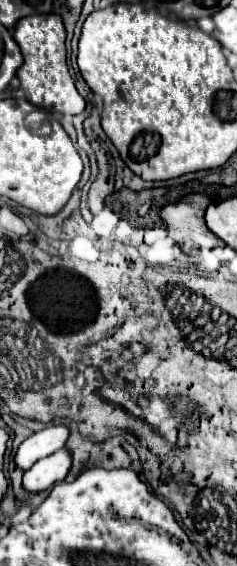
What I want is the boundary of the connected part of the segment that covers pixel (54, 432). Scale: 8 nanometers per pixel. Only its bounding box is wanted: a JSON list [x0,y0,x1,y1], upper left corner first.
[16,424,70,470]

